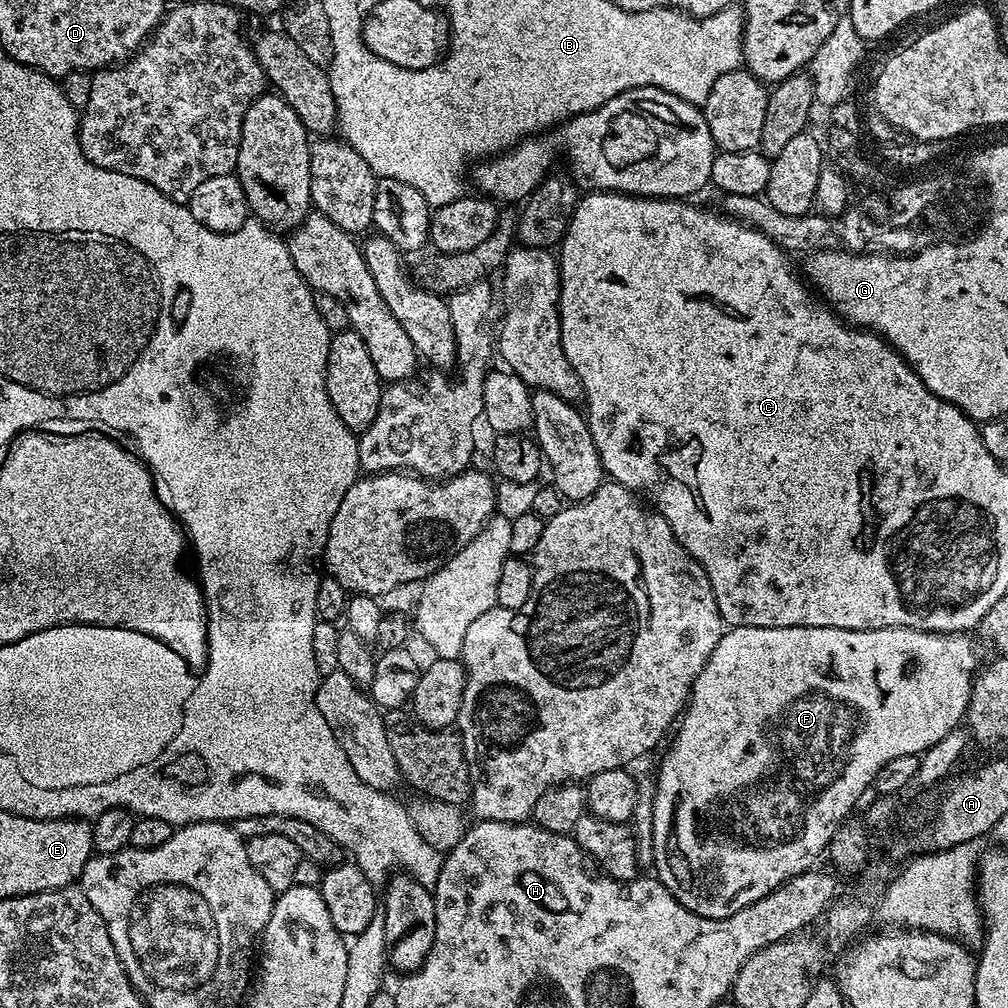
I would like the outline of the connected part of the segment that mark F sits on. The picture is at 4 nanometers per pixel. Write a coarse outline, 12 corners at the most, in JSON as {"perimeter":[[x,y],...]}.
{"perimeter":[[733,628],[652,796],[721,920],[961,727],[971,635]]}

